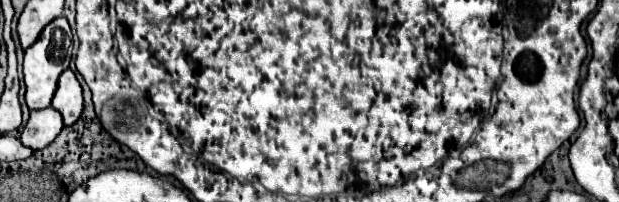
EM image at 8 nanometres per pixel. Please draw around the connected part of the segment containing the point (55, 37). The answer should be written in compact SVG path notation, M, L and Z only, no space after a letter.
M57 17L41 31L39 39L25 51L23 75L25 75L25 103L29 109L45 109L51 105L57 79L69 67L71 49L73 49L73 37L69 23L65 17Z

